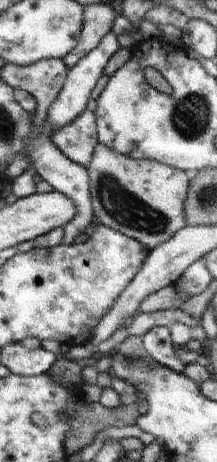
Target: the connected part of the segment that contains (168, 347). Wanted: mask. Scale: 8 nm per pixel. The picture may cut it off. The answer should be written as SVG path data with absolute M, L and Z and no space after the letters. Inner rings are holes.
M156 326L144 336L146 349L157 363L162 363L174 371L183 374L187 364L178 357L178 350L172 341L172 331L170 326Z

